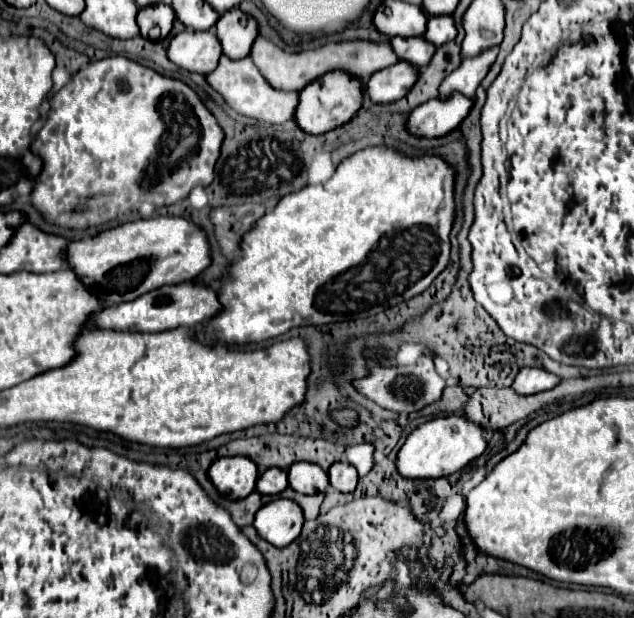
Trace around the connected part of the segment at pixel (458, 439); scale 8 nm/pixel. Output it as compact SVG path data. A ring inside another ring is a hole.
M440 416L418 426L398 452L398 470L406 478L440 478L462 470L476 460L488 442L484 440L484 428L464 416Z

